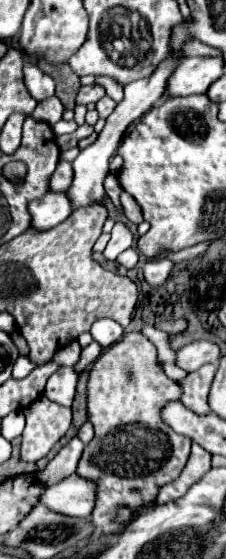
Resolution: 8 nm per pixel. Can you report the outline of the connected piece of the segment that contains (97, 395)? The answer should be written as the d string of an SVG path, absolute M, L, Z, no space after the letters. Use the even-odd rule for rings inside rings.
M140 332L124 334L107 352L100 354L96 364L92 366L87 383L87 410L95 436L84 448L78 464L78 474L98 482L98 498L92 520L96 530L100 530L102 534L108 536L120 530L120 524L116 522L118 508L126 506L128 510L144 510L144 506L148 506L158 496L158 490L164 484L176 480L182 474L190 456L192 440L188 436L176 434L168 424L164 424L162 408L172 400L180 400L180 384L164 374L156 360L156 346Z

